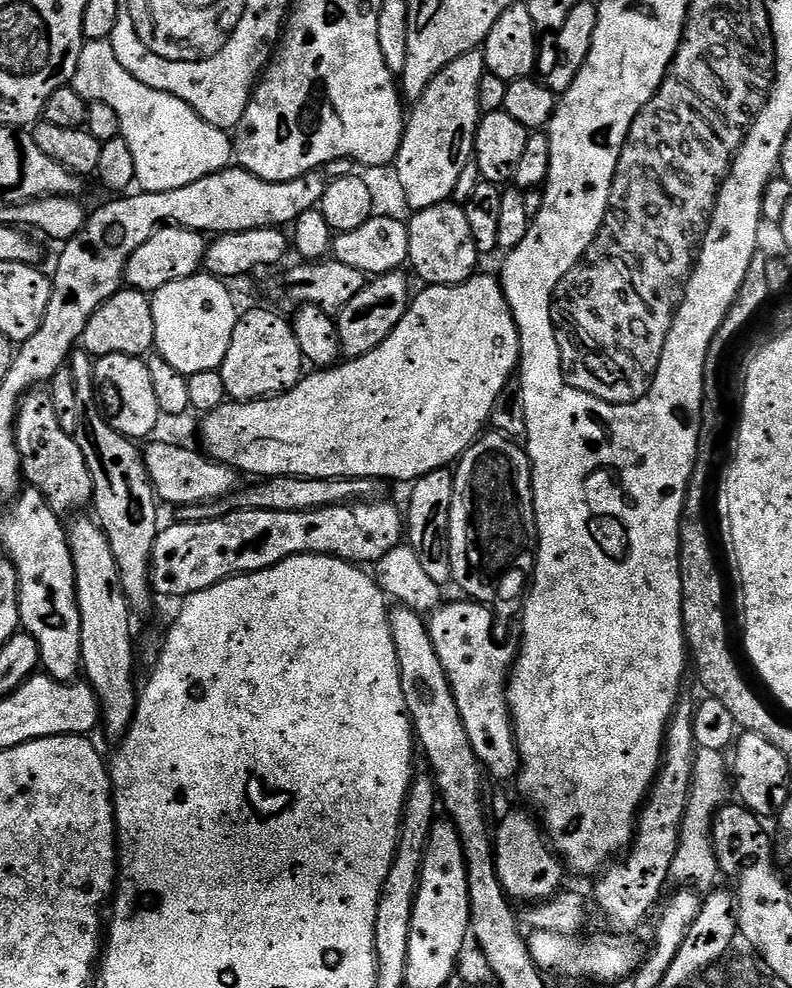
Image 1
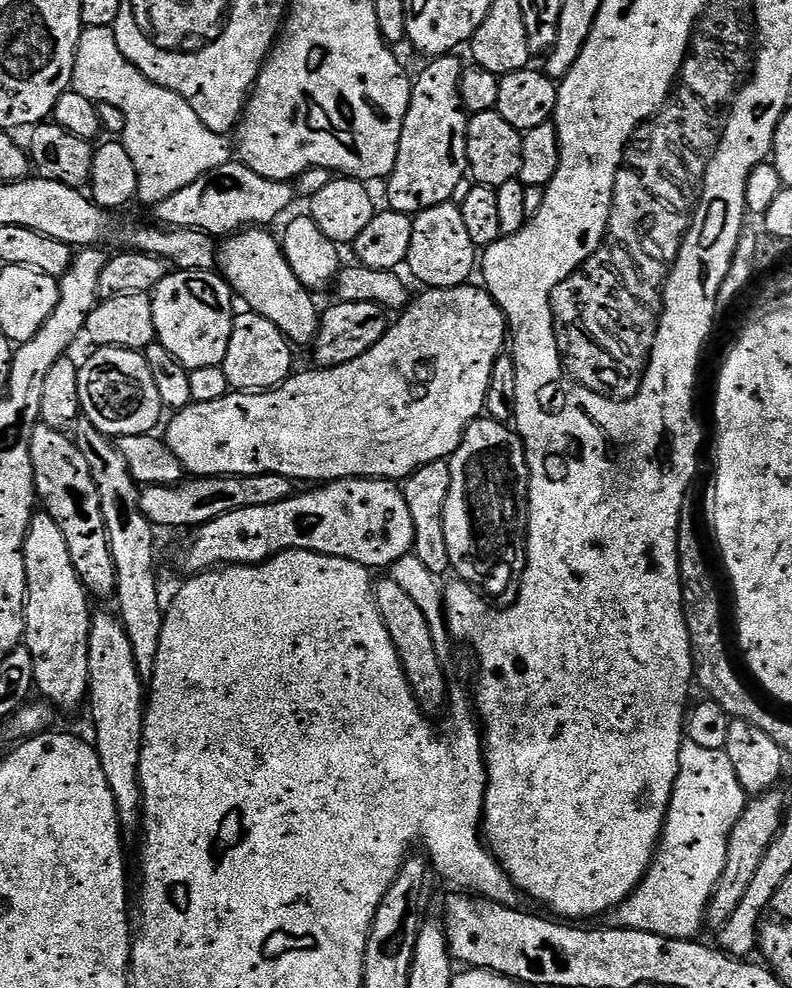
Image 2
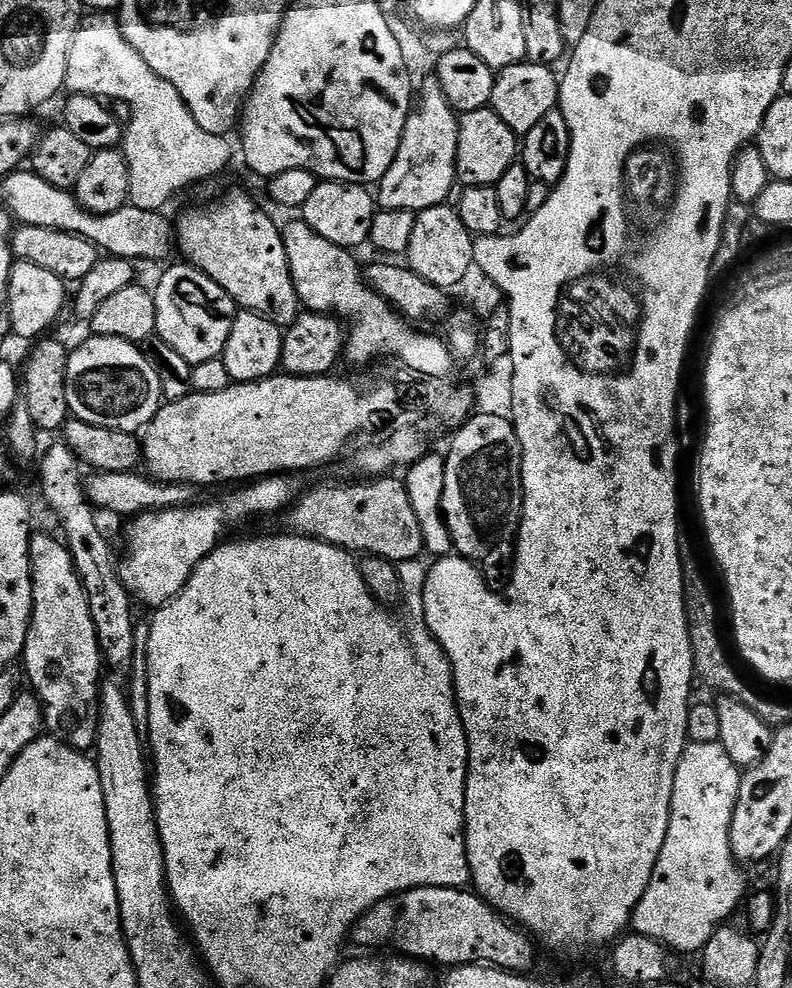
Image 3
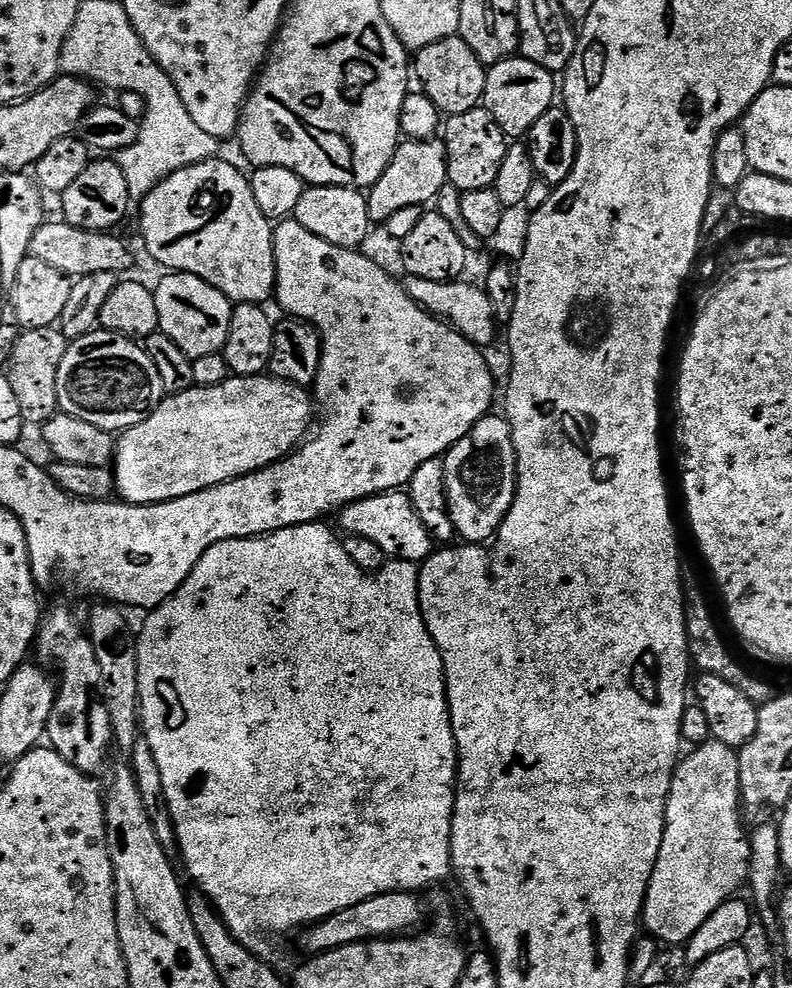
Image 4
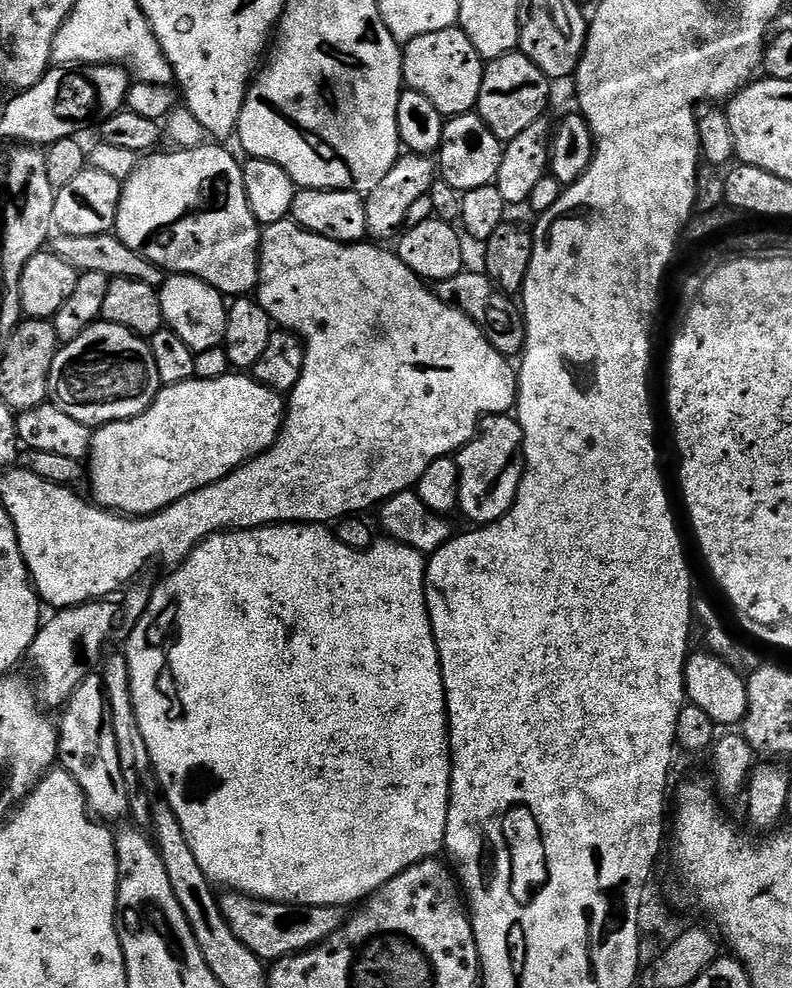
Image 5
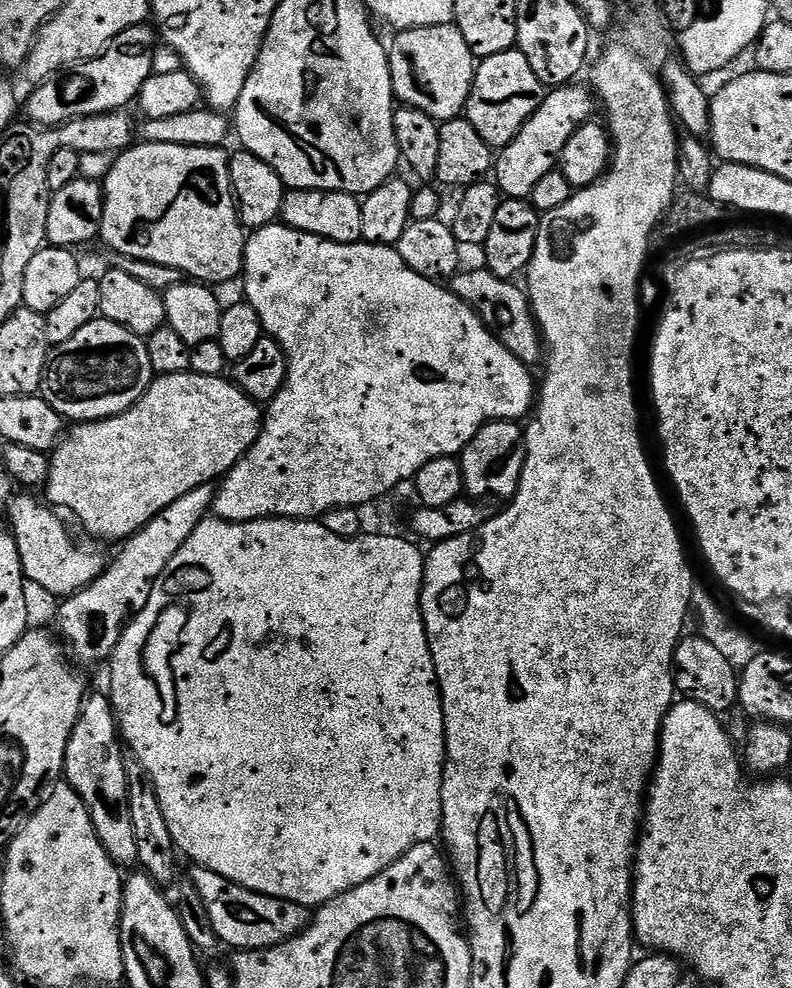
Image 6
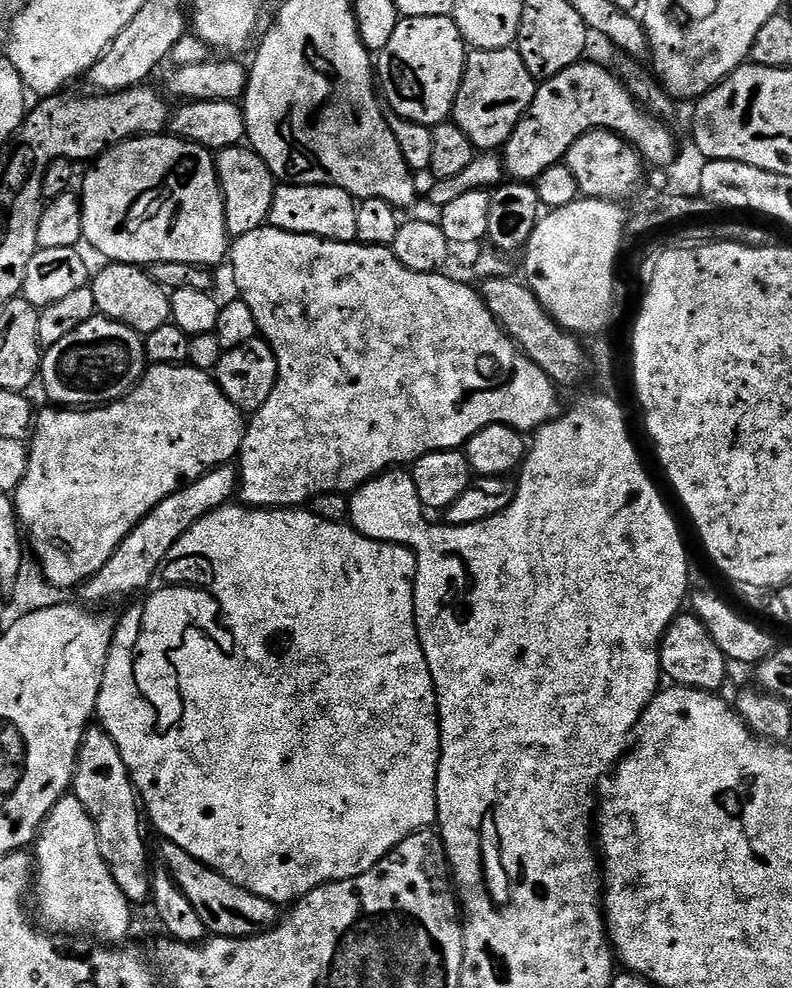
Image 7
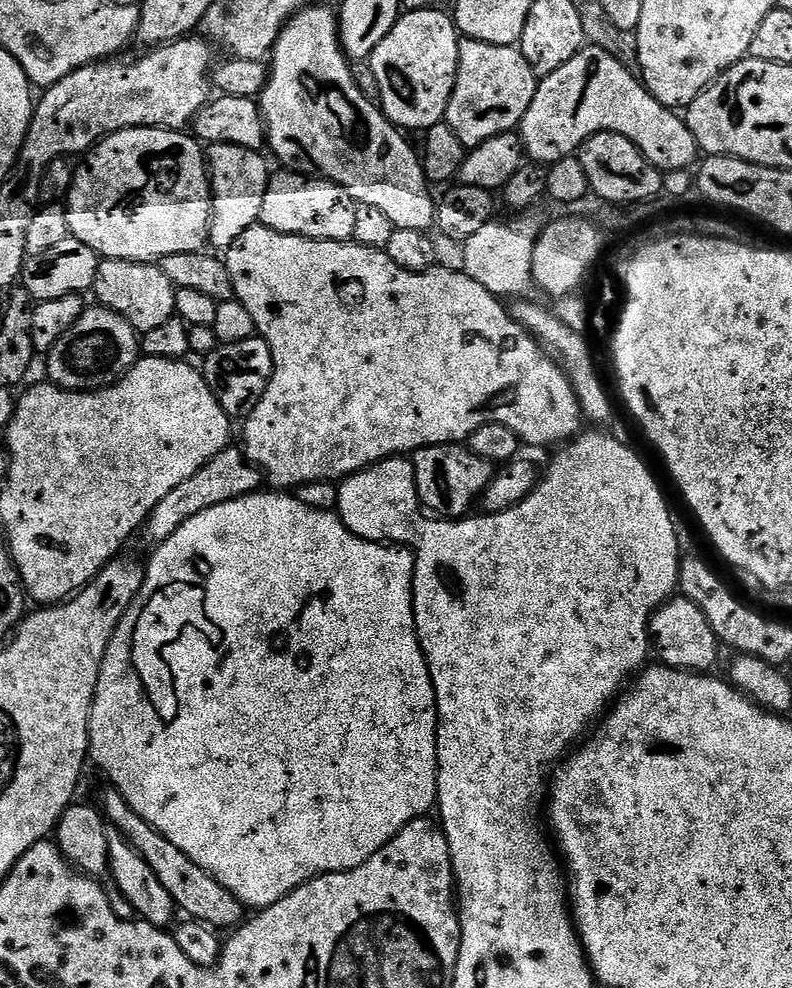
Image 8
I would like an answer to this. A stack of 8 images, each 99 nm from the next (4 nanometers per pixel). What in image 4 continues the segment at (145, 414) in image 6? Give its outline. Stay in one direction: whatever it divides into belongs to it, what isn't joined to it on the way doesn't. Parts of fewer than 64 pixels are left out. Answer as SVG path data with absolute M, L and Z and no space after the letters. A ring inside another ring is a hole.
M261 374L259 376L229 375L228 380L218 386L194 387L185 392L174 392L165 395L164 401L148 415L146 422L142 422L133 428L125 428L123 432L119 433L116 442L116 455L114 457L116 492L121 501L129 504L165 504L174 498L186 498L186 494L198 494L198 490L206 490L210 486L218 486L222 482L237 480L239 476L257 472L274 462L283 460L286 456L291 456L304 443L313 424L314 400L310 395L309 389L299 384L291 384L285 380L279 380L277 376L271 374Z

